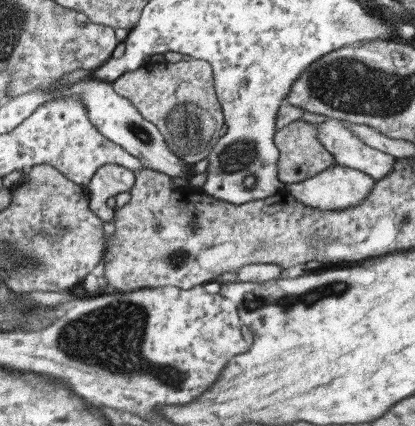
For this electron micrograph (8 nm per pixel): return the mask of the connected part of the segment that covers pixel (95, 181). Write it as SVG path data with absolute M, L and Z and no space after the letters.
M106 164L96 169L84 190L89 198L88 208L100 222L112 223L115 210L106 206L106 200L130 191L134 178L133 172L116 164Z

